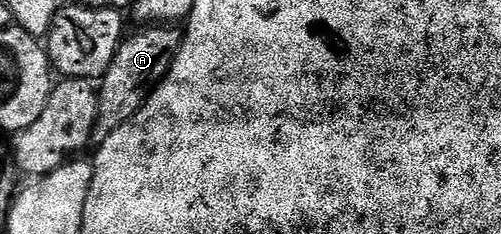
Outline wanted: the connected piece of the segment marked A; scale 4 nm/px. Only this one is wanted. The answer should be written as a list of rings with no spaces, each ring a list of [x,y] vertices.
[[[151,24],[142,27],[142,32],[126,35],[117,48],[111,66],[100,77],[97,88],[97,121],[93,127],[92,143],[100,146],[107,144],[116,136],[125,123],[132,120],[147,103],[151,93],[164,81],[170,72],[175,58],[181,55],[180,27],[171,24]]]

